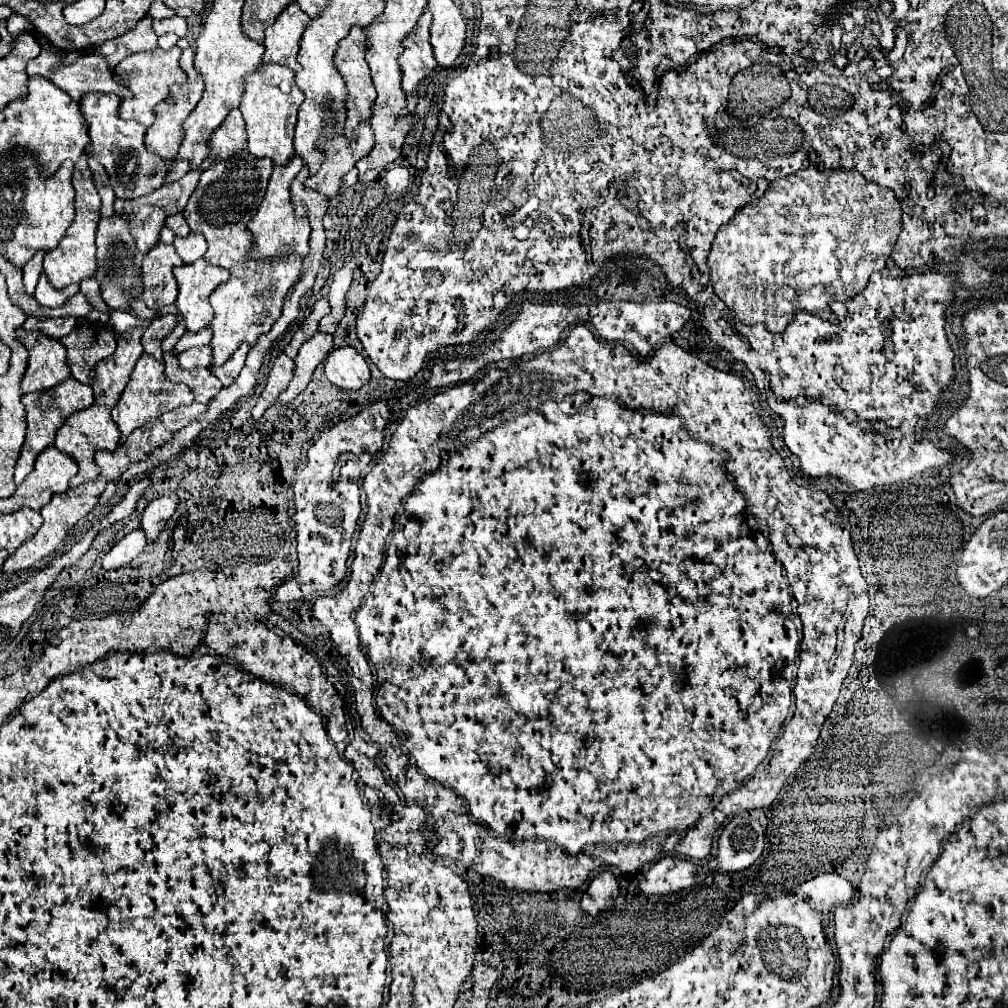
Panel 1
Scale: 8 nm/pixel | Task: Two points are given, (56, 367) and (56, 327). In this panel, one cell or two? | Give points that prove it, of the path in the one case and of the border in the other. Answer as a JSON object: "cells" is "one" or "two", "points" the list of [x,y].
{"cells":"two","points":[[23,326],[27,331],[37,330],[38,332],[43,332],[44,334],[51,336],[52,338],[61,339]]}

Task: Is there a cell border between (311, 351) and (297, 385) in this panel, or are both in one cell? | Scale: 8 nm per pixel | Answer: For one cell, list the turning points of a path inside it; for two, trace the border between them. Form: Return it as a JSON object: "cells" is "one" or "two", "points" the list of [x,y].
{"cells":"one","points":[[306,368]]}

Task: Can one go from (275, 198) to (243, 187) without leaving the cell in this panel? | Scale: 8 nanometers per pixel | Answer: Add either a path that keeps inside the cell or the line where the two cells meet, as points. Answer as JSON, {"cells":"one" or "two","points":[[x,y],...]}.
{"cells":"two","points":[[273,163],[273,170],[271,171],[264,199],[258,211],[255,211],[255,216],[247,223],[247,227],[252,231],[253,235],[252,248]]}

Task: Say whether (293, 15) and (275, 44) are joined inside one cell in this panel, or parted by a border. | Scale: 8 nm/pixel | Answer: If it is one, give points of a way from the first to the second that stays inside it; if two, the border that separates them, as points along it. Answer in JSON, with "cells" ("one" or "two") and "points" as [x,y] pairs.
{"cells":"one","points":[[285,31]]}

